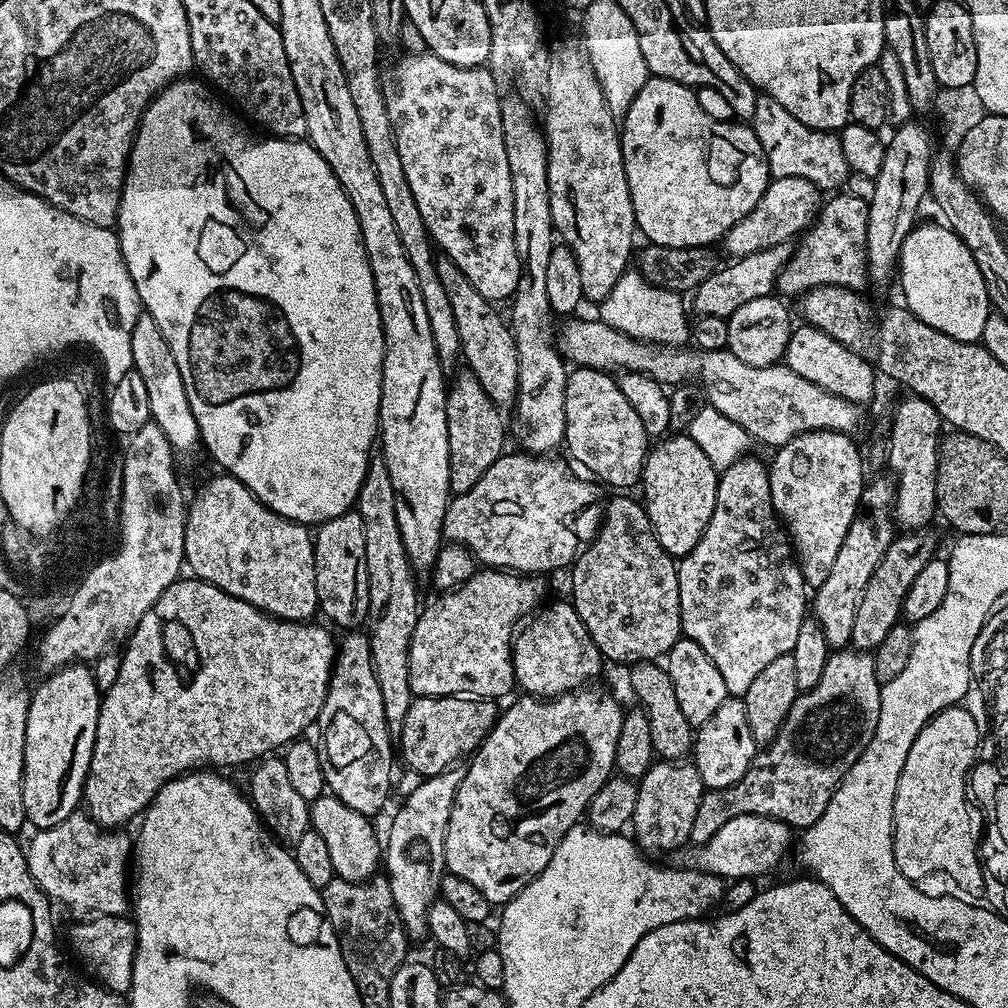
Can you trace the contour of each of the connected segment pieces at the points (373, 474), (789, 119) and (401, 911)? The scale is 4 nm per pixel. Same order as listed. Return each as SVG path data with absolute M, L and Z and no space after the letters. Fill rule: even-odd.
M376 454L369 459L366 478L362 482L354 508L362 518L366 538L366 578L370 590L366 635L372 655L374 678L378 678L378 690L382 690L386 726L389 734L396 738L402 730L406 710L410 710L414 699L410 686L410 642L422 611L422 603L420 604L420 596L416 593L417 577L402 546L396 495L394 486L390 486L390 474L384 465L383 455Z
M763 94L756 99L750 127L755 130L756 137L762 143L763 152L768 160L769 173L773 179L806 178L824 192L834 192L845 187L851 168L846 162L841 140L836 132L824 132L806 126L773 96Z
M449 770L424 778L418 790L399 801L400 809L393 814L392 825L388 828L382 864L386 869L390 894L394 894L398 914L404 923L404 931L412 938L428 936L428 911L439 897L440 879L446 871L444 847L450 810L463 777L463 771Z

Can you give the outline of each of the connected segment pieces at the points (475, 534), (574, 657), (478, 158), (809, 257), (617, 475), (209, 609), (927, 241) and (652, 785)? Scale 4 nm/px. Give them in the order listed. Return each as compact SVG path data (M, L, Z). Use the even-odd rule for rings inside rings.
M515 451L501 454L494 466L490 466L490 470L486 470L474 486L470 486L470 490L457 492L449 499L443 539L469 548L481 565L497 570L545 574L556 572L559 568L567 569L575 561L581 547L576 537L576 519L595 502L597 485L591 479L579 480L562 461L552 460L556 458L551 455Z
M571 602L541 607L527 624L528 628L521 627L512 641L512 675L521 693L555 698L587 685L591 676L599 674L600 651Z
M419 50L413 56L404 56L392 69L387 69L386 79L383 81L384 101L390 114L390 122L394 126L394 138L398 142L398 158L402 158L402 170L406 170L406 179L410 181L410 190L414 194L414 202L418 202L418 211L422 214L422 222L426 222L428 235L432 237L435 247L443 255L450 257L470 278L474 290L482 294L482 298L493 302L501 302L515 297L516 287L520 281L520 259L518 250L514 246L514 182L510 178L510 162L506 162L506 142L502 134L502 95L497 77L493 76L487 67L459 68L442 58L432 55L427 50Z
M847 190L829 195L823 201L816 219L803 233L799 243L793 247L792 256L776 280L775 291L784 298L789 298L788 296L800 298L818 286L842 286L853 290L864 290L864 287L869 287L866 262L867 221L867 200L855 197Z
M579 366L573 367L568 374L568 381L566 382L566 426L564 427L564 444L568 452L591 474L601 485L609 484L610 487L616 488L612 490L632 490L632 488L641 483L644 475L644 459L648 456L650 451L650 438L646 434L646 430L642 426L642 418L638 418L638 414L634 411L634 406L630 406L630 402L626 402L626 398L622 394L622 390L616 385L615 379L607 372L599 372L597 368L582 368Z
M195 578L177 579L160 595L158 602L138 622L126 641L126 647L120 656L118 678L111 690L103 693L98 714L98 730L94 738L94 750L90 754L90 770L84 783L83 807L101 828L116 830L127 820L135 821L151 804L152 799L162 790L166 782L176 777L197 770L224 770L227 764L248 764L259 761L277 750L283 749L294 740L301 739L308 727L315 725L320 718L320 711L326 702L328 684L332 680L332 666L336 662L337 637L332 637L323 623L301 622L299 620L279 620L276 616L250 606L222 590L218 586L207 584Z
M917 223L900 251L898 284L899 280L900 288L904 291L903 303L922 322L926 322L926 326L934 326L934 330L958 342L975 344L979 341L990 311L986 282L982 278L982 270L978 268L978 262L974 260L974 254L966 248L966 242L962 242L962 238L958 238L958 234L954 234L947 224Z
M660 760L653 763L647 774L638 781L638 806L634 806L634 818L630 828L641 849L661 848L671 853L689 843L690 826L694 826L694 814L698 814L698 802L706 789L695 764L678 760Z

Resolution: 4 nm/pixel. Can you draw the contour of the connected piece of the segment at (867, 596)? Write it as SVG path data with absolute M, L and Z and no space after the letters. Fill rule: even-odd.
M931 527L905 531L897 535L886 554L882 554L882 562L878 562L874 574L870 574L870 582L866 582L866 590L862 590L858 611L854 614L851 642L853 649L876 649L880 642L885 641L890 628L901 623L902 602L906 598L906 590L910 590L914 578L918 578L922 566L926 566L926 562L930 562L937 555L936 536L932 531Z

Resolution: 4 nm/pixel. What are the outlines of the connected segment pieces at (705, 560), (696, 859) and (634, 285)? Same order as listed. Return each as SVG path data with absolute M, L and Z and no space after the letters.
M755 455L741 456L723 469L716 481L714 514L694 550L679 561L680 627L687 639L698 642L718 666L729 697L743 698L754 678L774 662L774 658L791 653L798 642L798 626L806 618L806 585L793 546L771 502L769 465L755 460Z
M742 814L738 818L730 818L726 826L718 829L718 834L706 842L685 847L675 853L675 863L682 868L695 868L697 872L706 872L710 876L718 876L725 882L733 880L750 880L761 878L772 872L780 864L780 859L794 844L794 832L788 825L769 816Z
M629 270L622 274L622 278L618 278L614 290L610 290L610 294L599 301L598 316L614 330L635 340L647 340L665 346L684 346L690 340L690 316L685 301L683 304L680 300L683 300L681 293L654 286L638 270Z

